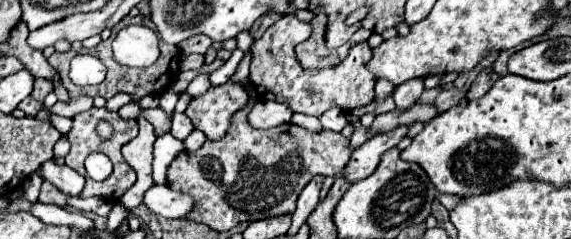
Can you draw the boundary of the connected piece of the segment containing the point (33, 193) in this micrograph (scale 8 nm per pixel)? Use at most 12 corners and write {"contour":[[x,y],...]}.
{"contour":[[31,174],[23,186],[23,195],[31,203],[38,201],[43,179]]}

